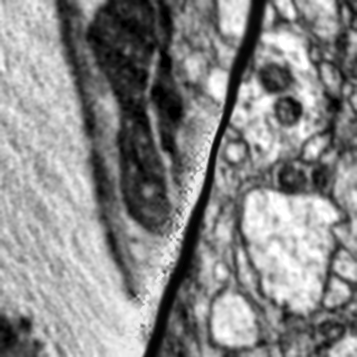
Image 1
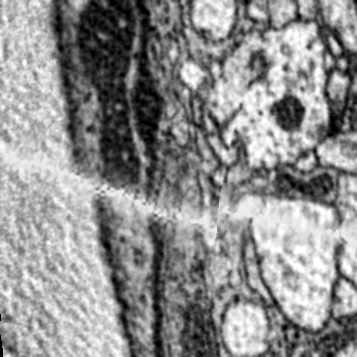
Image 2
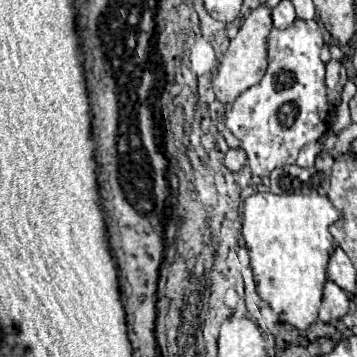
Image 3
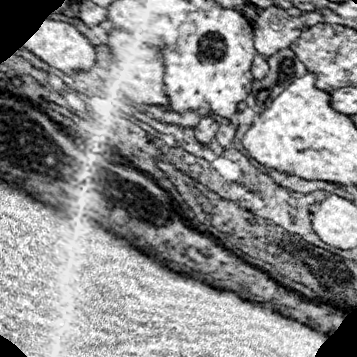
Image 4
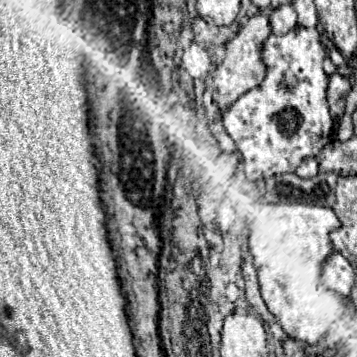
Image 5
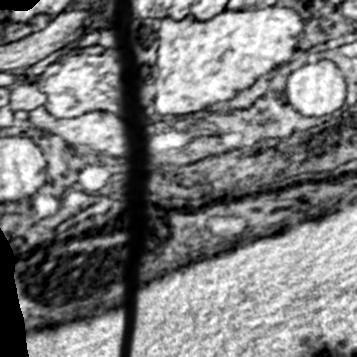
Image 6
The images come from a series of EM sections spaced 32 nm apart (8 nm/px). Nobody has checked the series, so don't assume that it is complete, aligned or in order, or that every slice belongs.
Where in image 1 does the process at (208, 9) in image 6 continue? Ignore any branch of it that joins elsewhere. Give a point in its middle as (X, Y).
(346, 268)

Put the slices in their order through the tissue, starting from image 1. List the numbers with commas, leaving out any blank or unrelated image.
1, 3, 5, 2, 4, 6

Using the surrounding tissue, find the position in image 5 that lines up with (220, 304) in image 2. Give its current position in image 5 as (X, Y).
(217, 318)

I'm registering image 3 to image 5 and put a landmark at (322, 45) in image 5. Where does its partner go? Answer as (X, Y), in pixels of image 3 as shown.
(320, 36)

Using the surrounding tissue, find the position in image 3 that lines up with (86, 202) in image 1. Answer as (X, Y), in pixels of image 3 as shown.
(86, 193)

